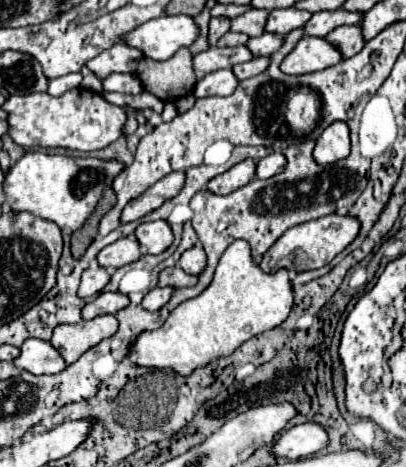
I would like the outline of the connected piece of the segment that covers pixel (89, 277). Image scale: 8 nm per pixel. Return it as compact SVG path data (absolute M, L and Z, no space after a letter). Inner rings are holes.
M94 264L94 266L90 266L88 270L84 270L78 296L80 296L80 298L90 298L90 296L102 292L108 282L110 282L110 272L108 272L106 268Z

